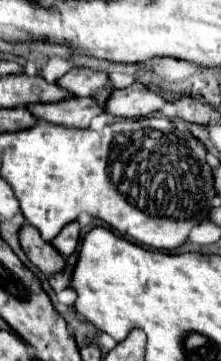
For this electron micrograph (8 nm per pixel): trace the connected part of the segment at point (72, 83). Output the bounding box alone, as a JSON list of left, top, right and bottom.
[56,68,112,104]

